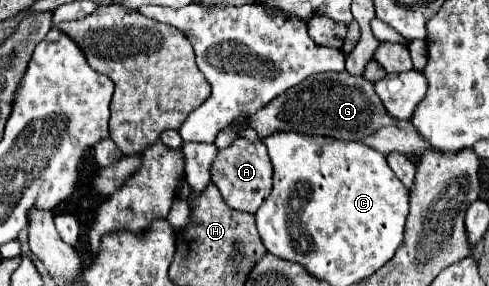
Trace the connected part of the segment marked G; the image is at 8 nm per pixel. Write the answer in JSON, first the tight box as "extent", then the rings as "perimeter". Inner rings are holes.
{"extent":[250,71,428,155],"perimeter":[[[346,71],[318,73],[308,77],[304,83],[276,97],[276,101],[264,105],[264,109],[258,109],[250,117],[250,127],[260,139],[276,131],[326,135],[344,141],[360,141],[384,155],[394,151],[404,155],[422,155],[428,149],[428,143],[416,133],[416,129],[412,129],[410,121],[394,121],[388,117],[370,81],[364,77],[354,77]]]}

